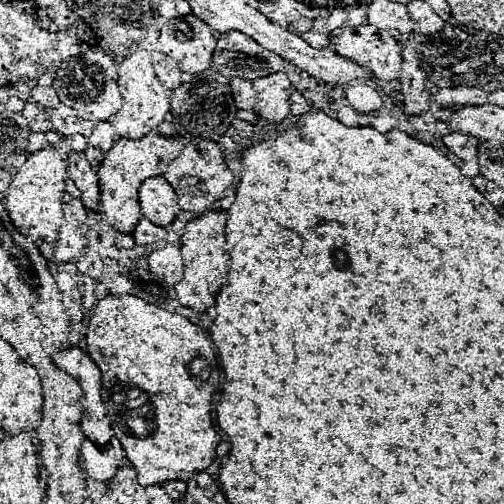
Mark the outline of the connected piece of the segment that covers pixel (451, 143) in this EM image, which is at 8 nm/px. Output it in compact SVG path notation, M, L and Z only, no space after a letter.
M458 130L450 132L444 136L444 144L462 160L476 160L476 150L480 146L480 140L470 136L470 134L462 134Z

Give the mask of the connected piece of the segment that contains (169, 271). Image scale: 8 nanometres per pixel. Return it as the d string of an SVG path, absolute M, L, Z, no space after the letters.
M164 244L164 248L148 256L148 268L168 284L176 284L182 276L180 250L174 244Z

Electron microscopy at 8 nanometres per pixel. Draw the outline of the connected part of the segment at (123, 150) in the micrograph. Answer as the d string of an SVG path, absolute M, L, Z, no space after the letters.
M156 132L148 134L146 138L116 138L112 150L104 156L102 166L98 168L100 178L100 216L106 224L120 232L132 232L138 216L138 188L146 178L162 176L170 162L180 154L176 142L168 136L160 136Z

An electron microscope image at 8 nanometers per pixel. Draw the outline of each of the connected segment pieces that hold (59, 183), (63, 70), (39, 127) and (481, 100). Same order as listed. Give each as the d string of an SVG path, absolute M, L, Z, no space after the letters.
M46 146L42 150L36 150L26 162L22 162L20 170L10 180L6 210L18 232L22 232L26 238L34 242L54 240L56 230L62 222L62 196L64 196L66 176L68 176L66 160L60 156L60 152L54 146Z
M86 50L68 58L54 72L52 86L64 106L70 106L80 118L88 122L110 120L122 108L122 92L116 82L116 66L104 50Z
M42 114L34 116L34 118L28 122L28 126L30 126L32 132L48 132L48 130L50 130L50 122L48 122L48 118L42 116Z
M460 86L452 90L452 100L458 106L480 106L490 102L490 96L486 90L476 88L476 86Z

